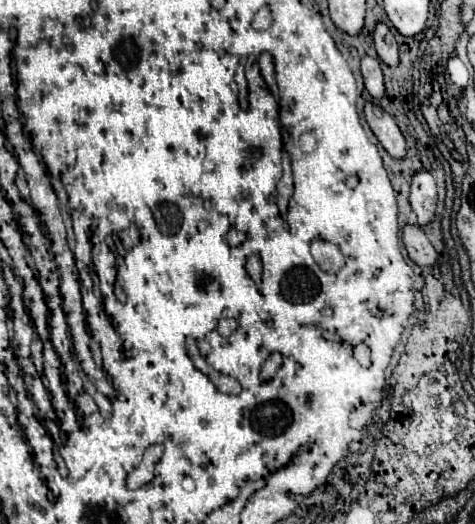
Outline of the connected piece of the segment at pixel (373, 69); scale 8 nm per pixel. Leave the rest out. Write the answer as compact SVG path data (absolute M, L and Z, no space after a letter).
M363 56L361 58L361 72L365 78L365 88L373 98L383 98L385 96L385 82L383 82L383 72L381 66L375 58Z

